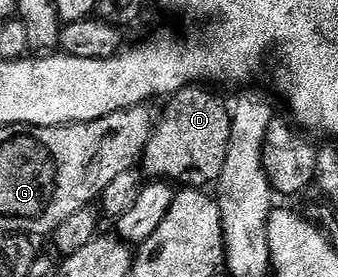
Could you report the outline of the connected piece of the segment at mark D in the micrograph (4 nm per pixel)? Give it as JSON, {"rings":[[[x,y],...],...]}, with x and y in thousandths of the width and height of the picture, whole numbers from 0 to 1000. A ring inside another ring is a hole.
{"rings":[[[571,307],[562,314],[544,318],[541,329],[524,329],[515,354],[506,361],[509,372],[497,390],[485,401],[485,419],[464,426],[459,433],[453,466],[450,466],[450,502],[432,523],[432,538],[426,542],[420,563],[420,603],[426,588],[426,617],[423,628],[429,635],[447,639],[462,653],[512,653],[509,646],[533,646],[530,671],[544,682],[615,682],[624,679],[645,653],[645,639],[657,625],[657,596],[669,596],[669,538],[680,523],[680,466],[686,462],[686,404],[680,397],[678,375],[663,375],[657,361],[648,357],[645,347],[636,343],[636,325],[618,321],[604,307]]]}

